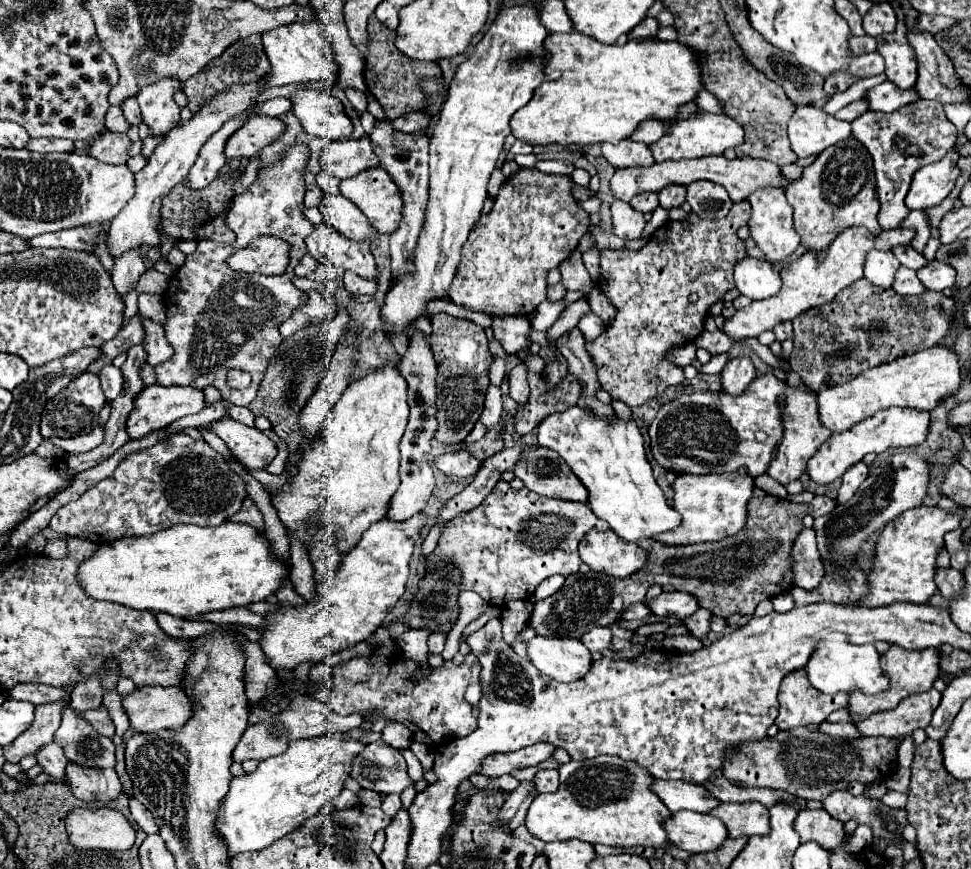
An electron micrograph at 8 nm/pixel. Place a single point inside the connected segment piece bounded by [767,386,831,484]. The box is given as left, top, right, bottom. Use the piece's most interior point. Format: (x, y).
(802, 434)

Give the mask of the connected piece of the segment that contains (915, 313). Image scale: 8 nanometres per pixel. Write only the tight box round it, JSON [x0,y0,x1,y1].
[789,278,953,392]

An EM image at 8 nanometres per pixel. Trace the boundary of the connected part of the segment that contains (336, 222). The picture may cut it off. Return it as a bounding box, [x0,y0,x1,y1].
[319,194,375,240]

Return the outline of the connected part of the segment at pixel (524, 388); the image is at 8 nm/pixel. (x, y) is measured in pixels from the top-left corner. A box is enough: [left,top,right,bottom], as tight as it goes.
[507,364,529,404]

